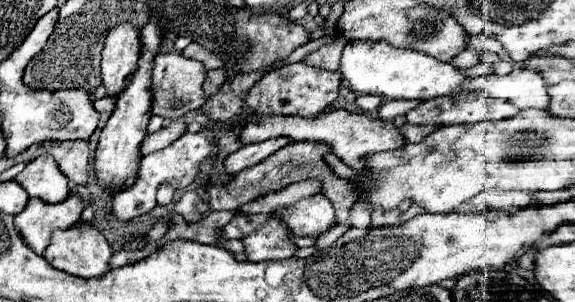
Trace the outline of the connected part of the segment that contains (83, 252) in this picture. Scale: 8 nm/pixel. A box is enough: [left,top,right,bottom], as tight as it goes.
[45,226,111,278]

